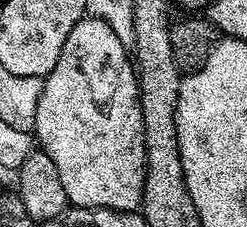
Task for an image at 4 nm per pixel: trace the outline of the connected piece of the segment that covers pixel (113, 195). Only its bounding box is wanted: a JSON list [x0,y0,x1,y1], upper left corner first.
[33,17,145,211]

